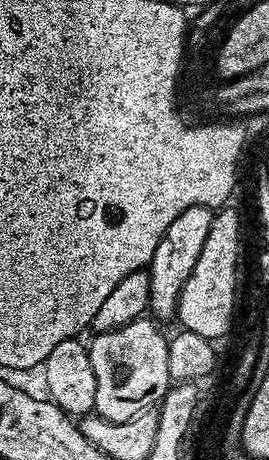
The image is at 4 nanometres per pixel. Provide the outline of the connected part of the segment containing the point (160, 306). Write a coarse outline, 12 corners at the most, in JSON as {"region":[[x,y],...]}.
{"region":[[212,207],[183,209],[147,268],[154,320],[176,316]]}

